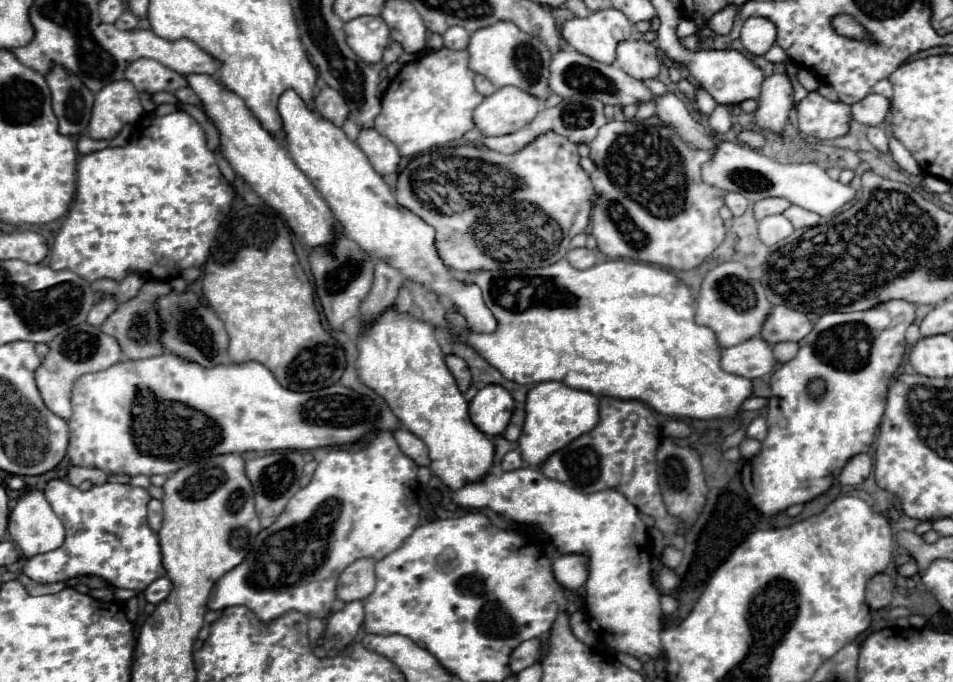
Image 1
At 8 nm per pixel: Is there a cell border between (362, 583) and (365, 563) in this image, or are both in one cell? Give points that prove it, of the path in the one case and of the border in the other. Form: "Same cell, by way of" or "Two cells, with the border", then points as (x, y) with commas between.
Same cell, by way of (364, 573)

